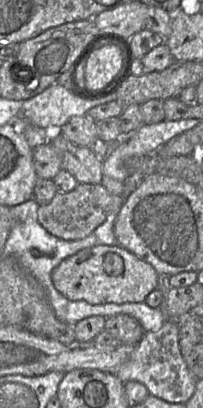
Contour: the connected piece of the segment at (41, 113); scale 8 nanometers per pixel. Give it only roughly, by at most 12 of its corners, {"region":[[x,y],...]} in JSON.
{"region":[[54,83],[21,101],[21,117],[61,128],[72,117],[117,100],[84,100]]}

